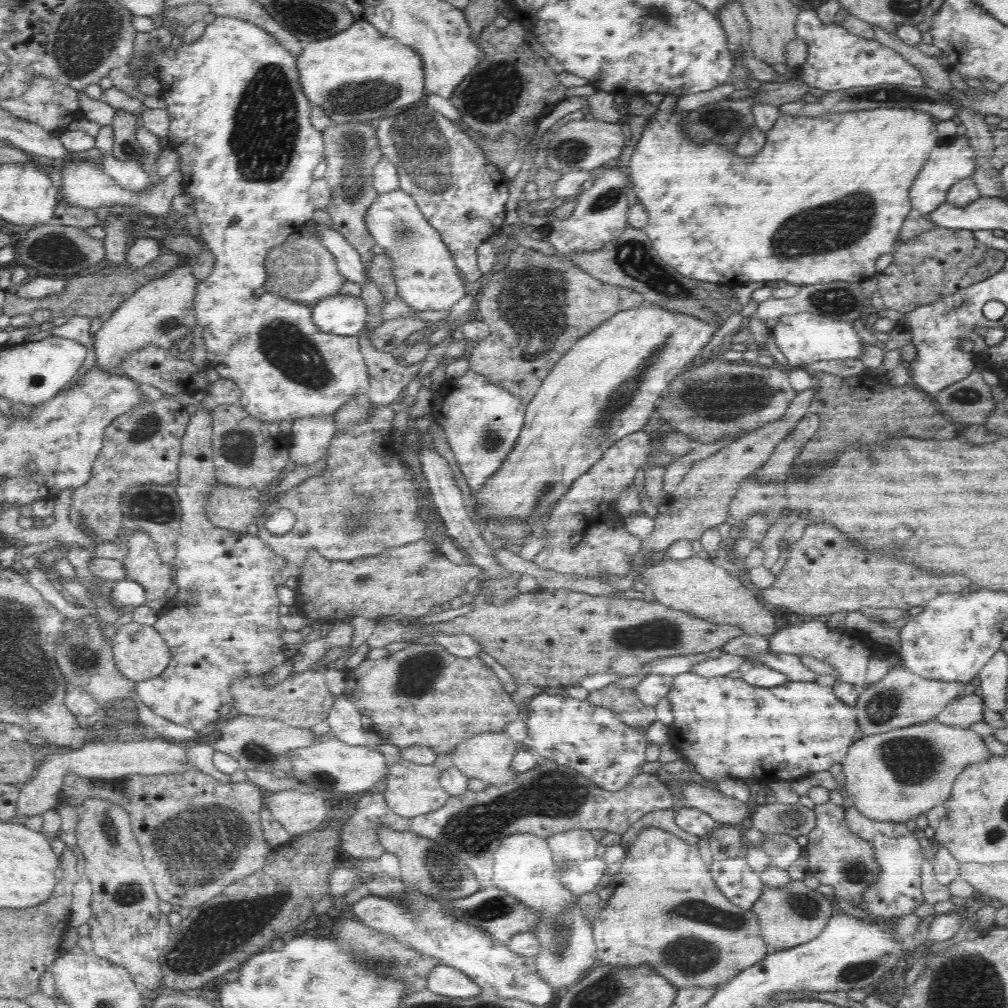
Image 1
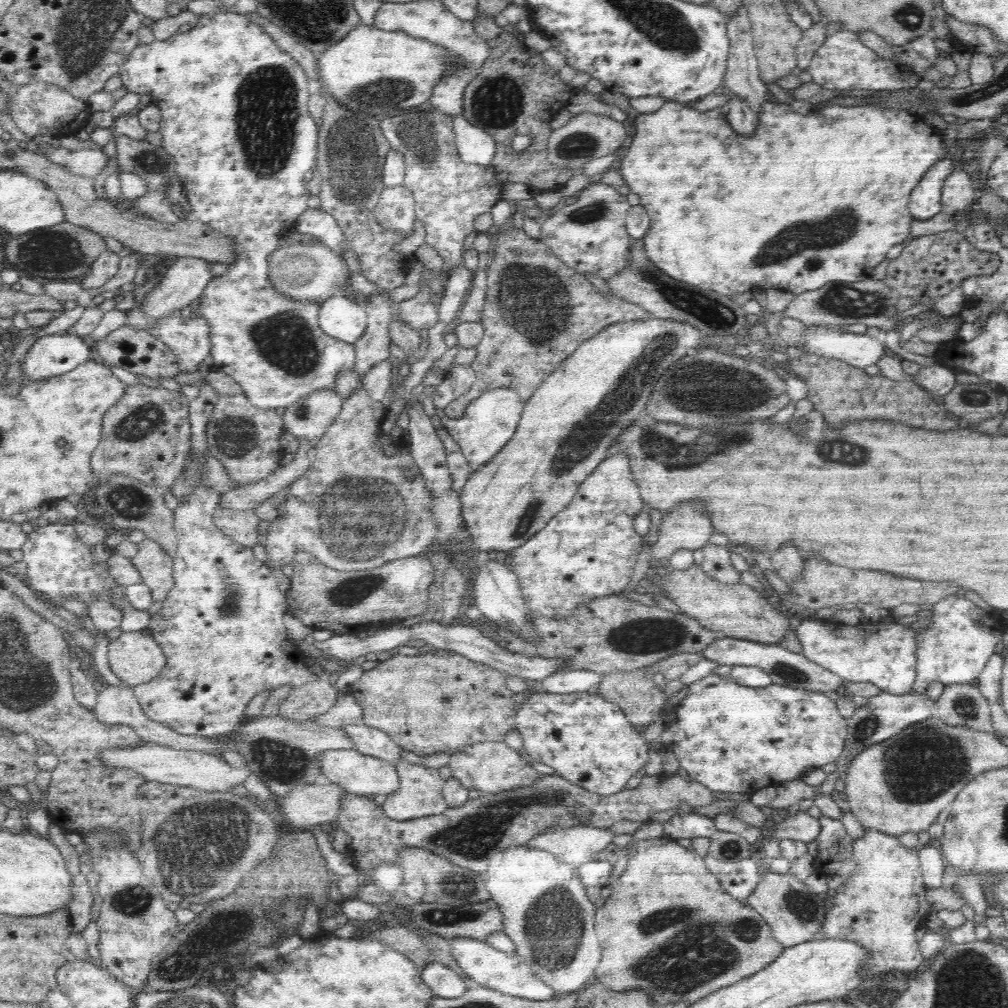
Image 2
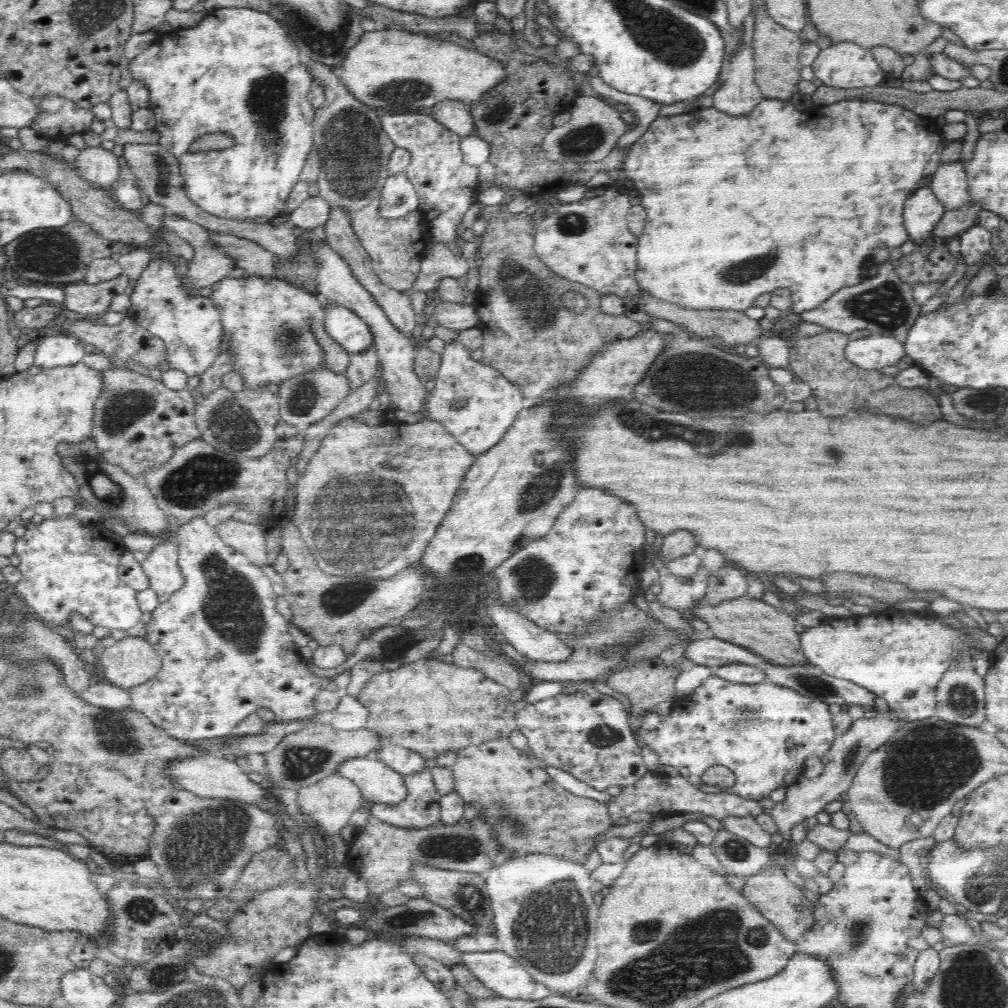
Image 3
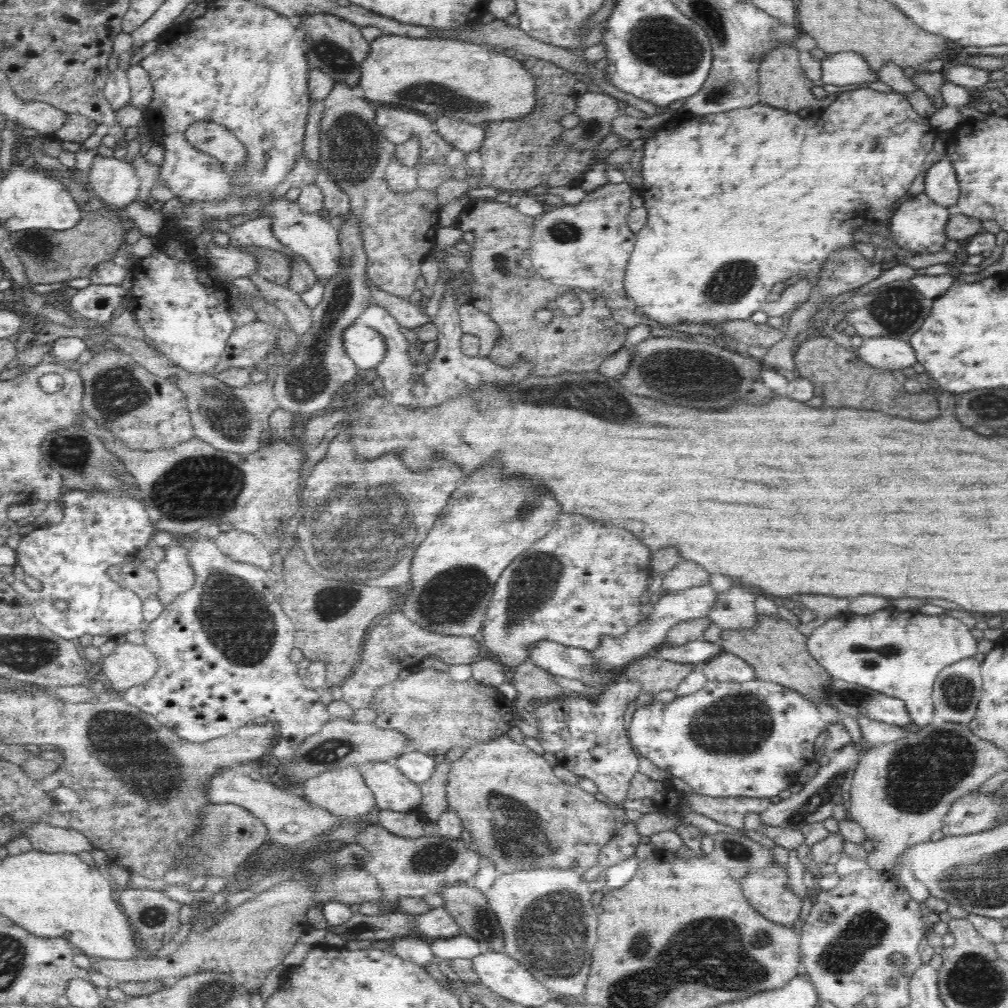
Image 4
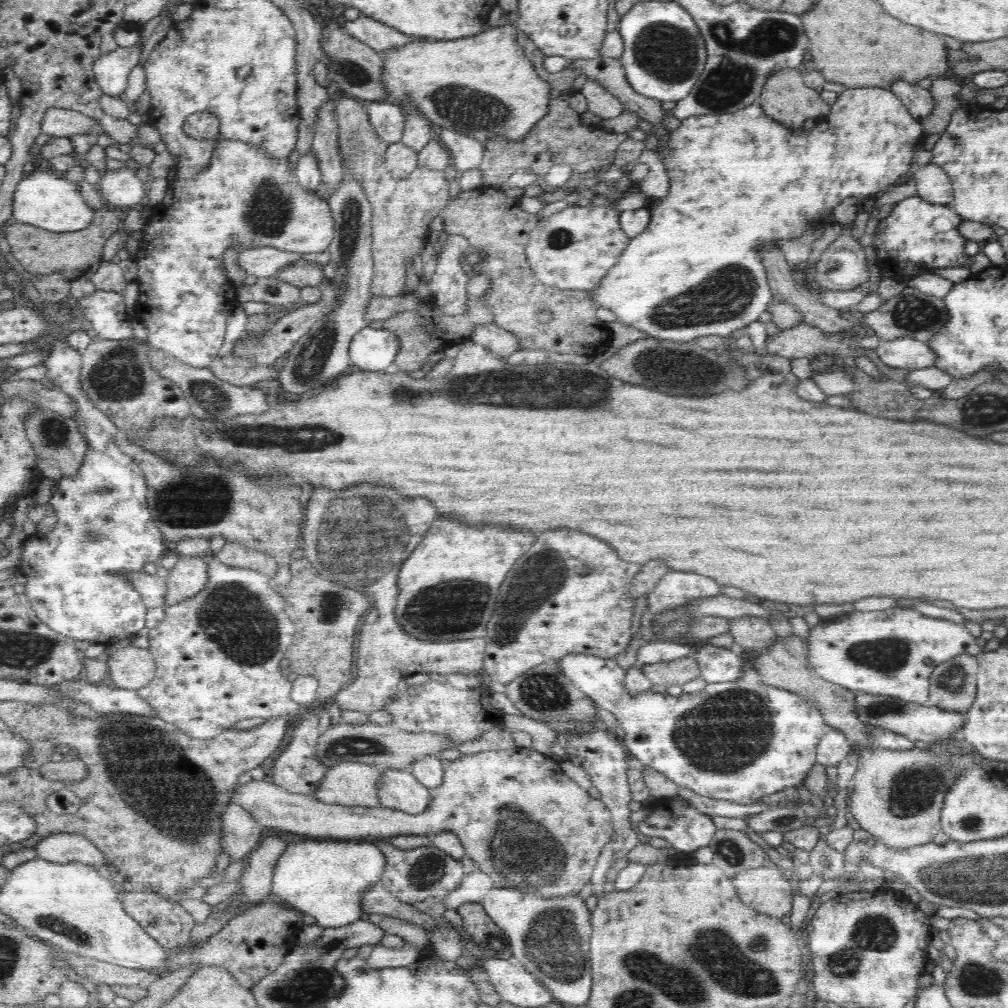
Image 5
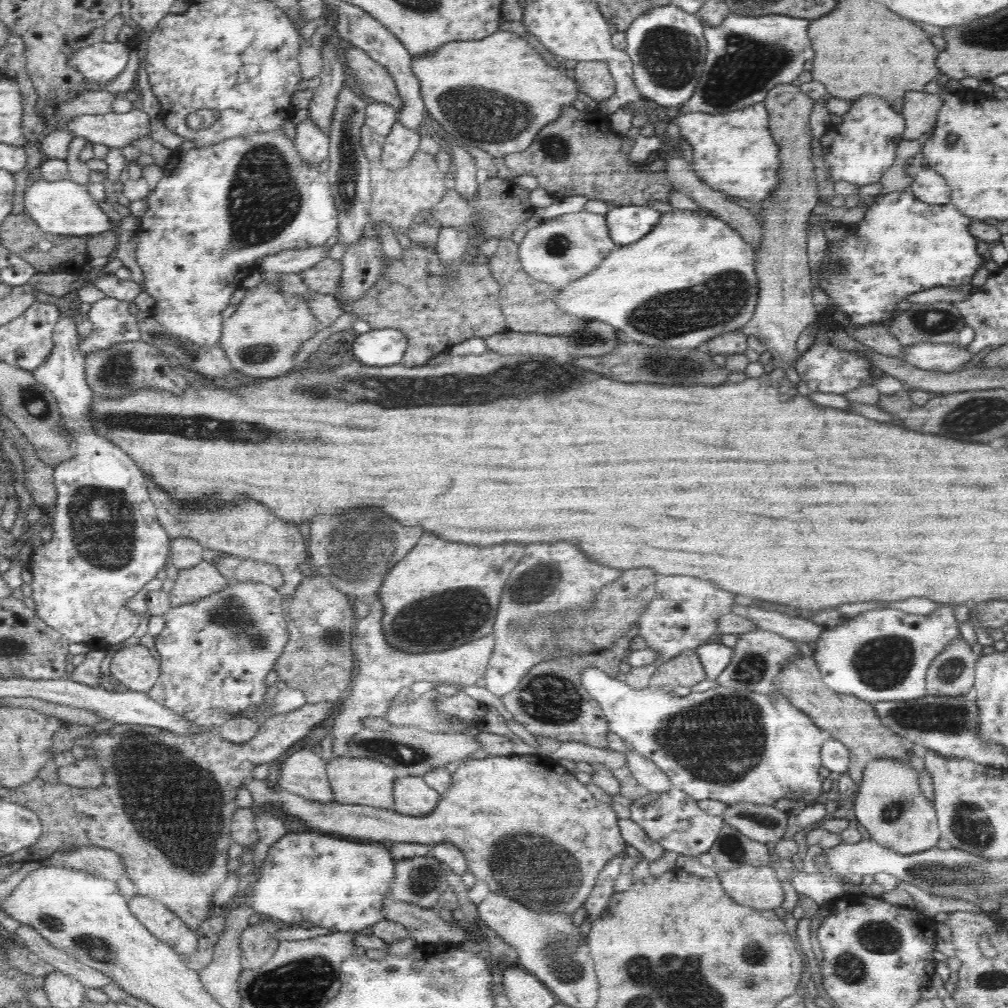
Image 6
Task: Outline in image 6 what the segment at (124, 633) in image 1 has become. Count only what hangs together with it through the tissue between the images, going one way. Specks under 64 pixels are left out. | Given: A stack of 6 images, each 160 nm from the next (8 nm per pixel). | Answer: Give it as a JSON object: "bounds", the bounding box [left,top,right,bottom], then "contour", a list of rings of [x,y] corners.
{"bounds":[110,646,159,693],"contour":[[[146,646],[124,648],[114,654],[110,676],[119,687],[147,693],[159,679],[158,661]]]}

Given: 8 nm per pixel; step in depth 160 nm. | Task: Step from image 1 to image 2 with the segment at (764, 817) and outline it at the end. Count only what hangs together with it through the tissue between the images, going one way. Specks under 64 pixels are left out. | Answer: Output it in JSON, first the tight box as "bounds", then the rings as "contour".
{"bounds":[767,811,821,843],"contour":[[[802,811],[787,813],[780,822],[771,819],[767,825],[767,836],[774,836],[780,841],[790,839],[807,843],[816,840],[821,833],[819,820]]]}

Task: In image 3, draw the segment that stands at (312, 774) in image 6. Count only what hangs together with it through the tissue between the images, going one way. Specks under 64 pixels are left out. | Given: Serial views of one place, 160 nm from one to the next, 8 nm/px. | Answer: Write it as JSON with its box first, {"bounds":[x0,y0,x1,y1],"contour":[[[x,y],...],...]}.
{"bounds":[129,515,324,742],"contour":[[[202,515],[197,516],[186,524],[180,525],[176,528],[173,535],[178,545],[178,566],[182,575],[184,575],[184,579],[186,579],[186,584],[184,584],[183,588],[174,592],[166,602],[160,603],[158,608],[146,617],[145,625],[147,633],[145,640],[156,650],[156,653],[162,660],[162,666],[156,676],[142,684],[137,684],[129,690],[132,708],[142,713],[154,726],[164,730],[170,736],[188,742],[195,741],[196,739],[215,739],[228,736],[239,726],[242,720],[246,720],[254,712],[258,712],[260,708],[269,708],[276,716],[275,723],[288,723],[292,722],[292,720],[310,720],[310,718],[318,716],[313,700],[318,691],[324,688],[323,678],[312,673],[308,669],[306,661],[298,654],[298,647],[295,645],[288,630],[291,622],[284,620],[280,612],[278,612],[276,608],[277,595],[274,593],[272,582],[264,574],[262,567],[248,560],[248,557],[240,551],[236,551],[235,548],[224,543],[222,537],[215,531],[215,527],[211,527]]]}

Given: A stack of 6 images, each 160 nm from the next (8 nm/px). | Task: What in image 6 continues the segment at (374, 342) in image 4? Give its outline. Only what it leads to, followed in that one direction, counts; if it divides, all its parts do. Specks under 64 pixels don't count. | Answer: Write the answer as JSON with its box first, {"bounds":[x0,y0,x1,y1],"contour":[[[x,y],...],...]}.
{"bounds":[353,328,409,367],"contour":[[[397,328],[371,329],[353,342],[355,362],[369,367],[398,364],[405,356],[409,338]]]}

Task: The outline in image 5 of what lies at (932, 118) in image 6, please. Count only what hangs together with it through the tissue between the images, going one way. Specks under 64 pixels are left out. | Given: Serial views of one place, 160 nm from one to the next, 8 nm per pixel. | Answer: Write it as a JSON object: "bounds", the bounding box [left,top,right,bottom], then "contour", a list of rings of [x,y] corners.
{"bounds":[889,79,935,121],"contour":[[[898,79],[889,86],[889,90],[899,98],[916,120],[921,121],[934,110],[935,101],[931,93],[916,83]]]}

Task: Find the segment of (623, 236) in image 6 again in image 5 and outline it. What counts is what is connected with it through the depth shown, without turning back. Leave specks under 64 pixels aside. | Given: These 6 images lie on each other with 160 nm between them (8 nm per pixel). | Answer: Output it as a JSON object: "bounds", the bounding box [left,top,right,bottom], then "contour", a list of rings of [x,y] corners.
{"bounds":[588,87,932,342],"contour":[[[880,87],[846,88],[838,95],[838,99],[831,105],[830,114],[821,116],[812,130],[800,130],[792,132],[780,122],[775,122],[771,116],[766,115],[763,109],[755,103],[734,114],[718,114],[718,116],[689,116],[682,124],[672,130],[665,147],[658,145],[653,151],[667,170],[670,181],[670,190],[665,197],[660,199],[659,204],[652,208],[647,206],[636,210],[622,211],[620,225],[622,231],[631,240],[616,264],[610,268],[608,274],[600,280],[598,288],[588,291],[590,297],[598,303],[598,308],[610,309],[616,314],[618,321],[645,332],[650,337],[674,342],[692,342],[701,336],[729,336],[734,330],[748,326],[751,322],[758,321],[760,315],[768,309],[772,301],[772,292],[769,288],[766,267],[762,263],[762,250],[775,246],[776,240],[796,240],[808,234],[814,233],[816,238],[822,238],[827,230],[822,220],[832,220],[830,212],[834,206],[838,206],[848,196],[870,196],[878,194],[886,186],[894,186],[914,163],[915,149],[928,145],[932,140],[926,136],[923,125],[913,118],[904,104],[888,89]]]}

